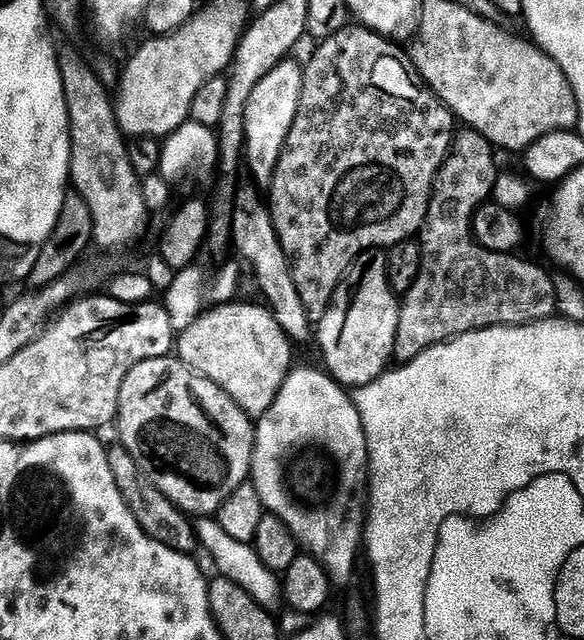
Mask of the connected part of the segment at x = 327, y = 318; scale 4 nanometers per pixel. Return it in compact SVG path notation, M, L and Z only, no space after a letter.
M384 255L358 256L341 279L341 285L333 291L333 301L316 325L315 340L317 336L321 356L325 359L324 371L346 390L365 388L375 382L385 375L393 360L401 313L399 296L388 279L373 280L373 276L384 277L386 272L387 260Z

